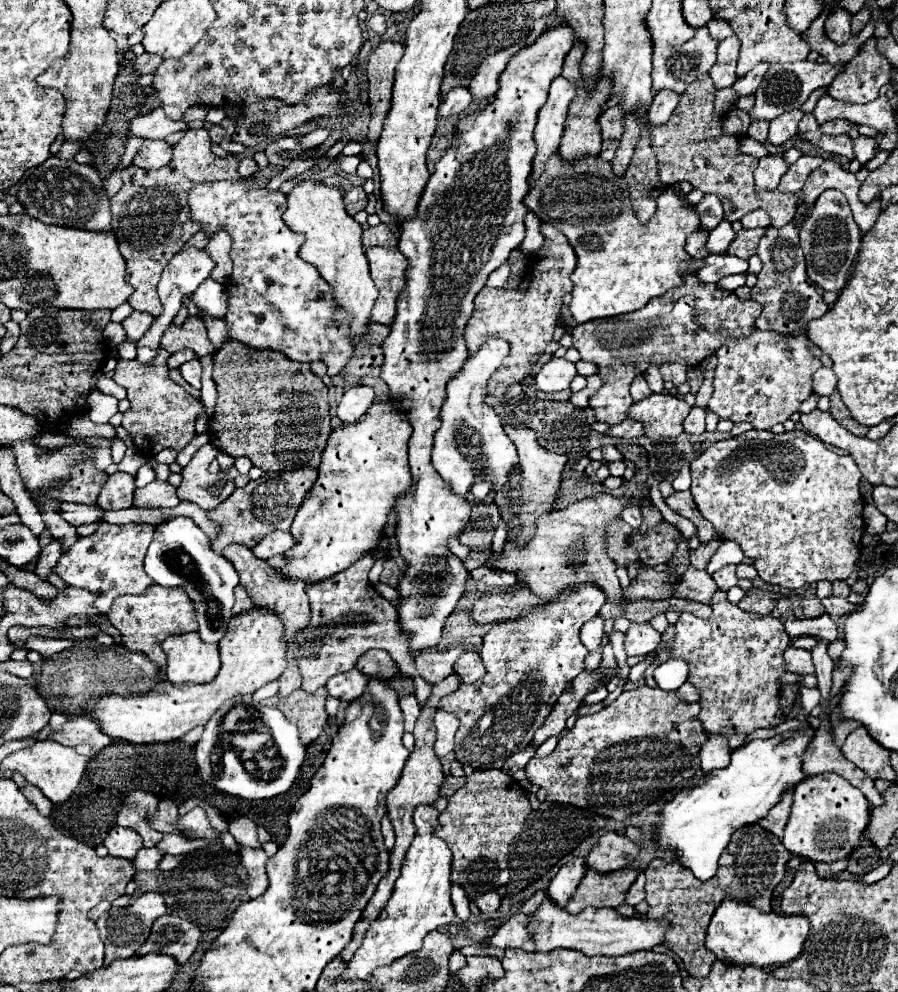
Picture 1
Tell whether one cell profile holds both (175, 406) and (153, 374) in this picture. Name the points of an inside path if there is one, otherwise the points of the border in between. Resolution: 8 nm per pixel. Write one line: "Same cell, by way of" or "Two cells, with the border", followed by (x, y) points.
Same cell, by way of (166, 391)

